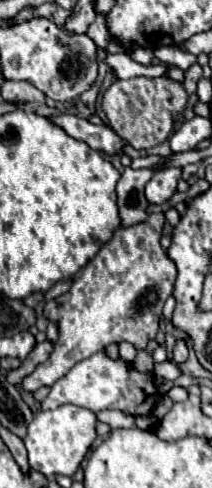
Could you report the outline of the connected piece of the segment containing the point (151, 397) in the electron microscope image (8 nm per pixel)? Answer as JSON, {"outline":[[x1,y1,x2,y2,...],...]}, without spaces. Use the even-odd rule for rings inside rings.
{"outline":[[99,352,99,354,93,354,85,360,81,360,79,364,75,364,75,368,71,368,63,376,63,380,53,384,49,396,43,400,43,410,51,410,61,404,75,404,75,406,81,406,81,408,87,408,93,412,111,408,111,410,121,410,125,414,137,416,137,414,151,412,151,410,139,408,145,400,147,400,147,408,153,408,155,402,159,400,155,384,147,376,139,374,129,362,111,360,109,356,105,356,105,352]]}

